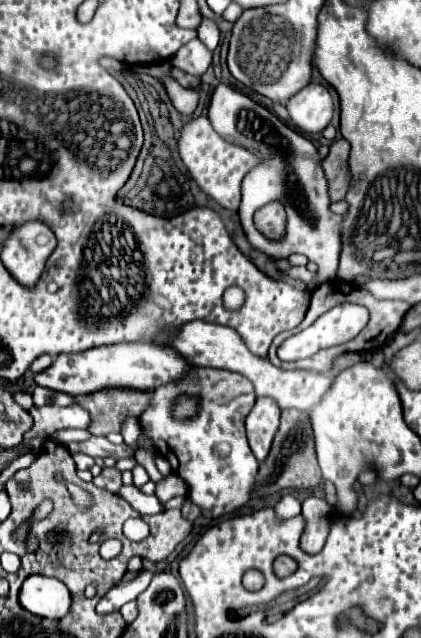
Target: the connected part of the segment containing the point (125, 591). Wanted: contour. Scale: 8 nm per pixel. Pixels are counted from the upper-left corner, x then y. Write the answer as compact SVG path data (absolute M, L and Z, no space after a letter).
M141 570L141 574L135 580L129 582L121 582L117 586L113 586L113 592L109 596L103 596L103 600L97 604L97 612L99 614L107 614L107 612L115 612L119 610L123 604L127 604L129 600L135 600L137 594L141 594L149 582L153 578L153 572L149 570Z

